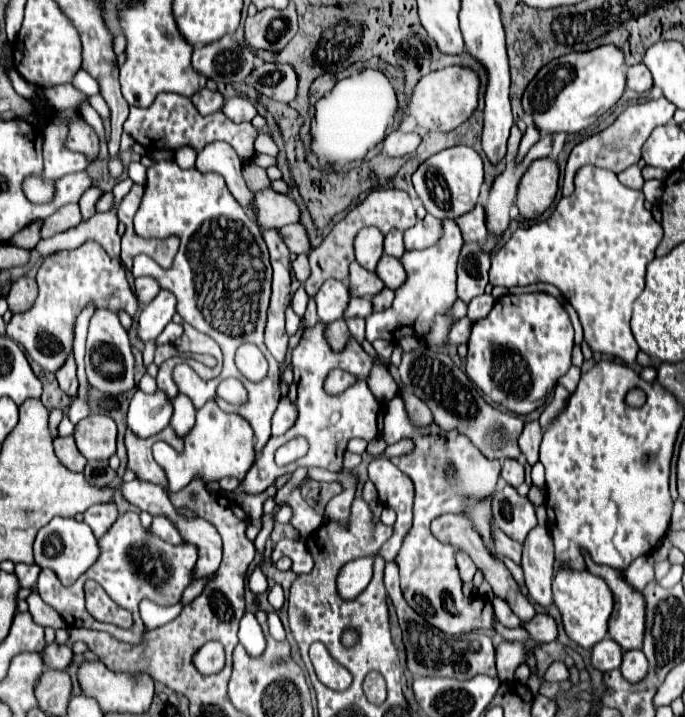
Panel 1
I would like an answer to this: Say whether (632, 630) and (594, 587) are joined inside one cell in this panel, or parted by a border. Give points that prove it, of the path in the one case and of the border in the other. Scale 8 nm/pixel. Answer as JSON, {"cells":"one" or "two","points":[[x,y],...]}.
{"cells":"two","points":[[586,569],[591,574],[601,577],[603,580],[605,580],[607,586],[610,588],[610,591],[613,595],[614,606],[607,626],[608,637]]}

